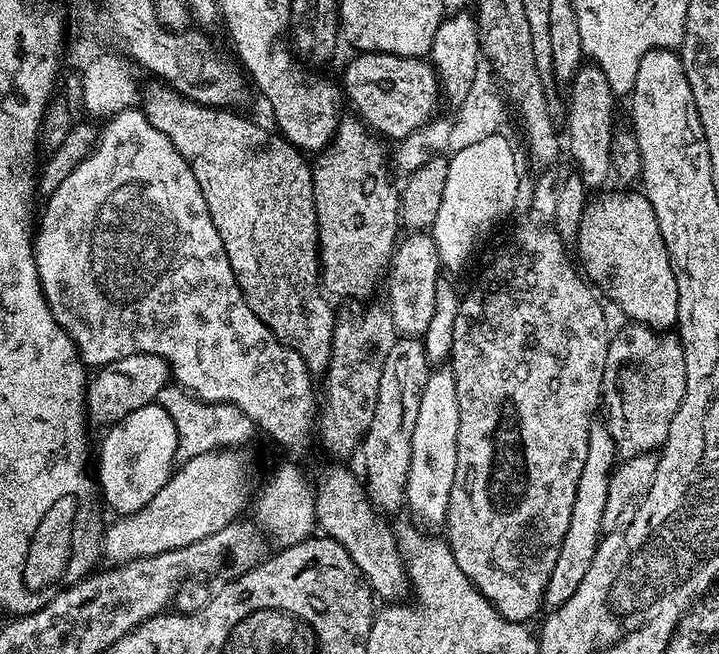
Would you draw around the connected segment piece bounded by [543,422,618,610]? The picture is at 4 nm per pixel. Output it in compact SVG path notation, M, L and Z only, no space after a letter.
M593 422L590 426L590 446L586 450L586 463L582 466L582 478L574 490L574 510L570 510L570 527L566 529L566 538L562 538L562 550L558 550L558 559L554 561L554 570L550 570L550 582L546 582L543 607L555 610L563 606L578 590L590 562L602 539L602 513L606 511L606 497L610 494L610 478L618 463L615 442L604 422Z

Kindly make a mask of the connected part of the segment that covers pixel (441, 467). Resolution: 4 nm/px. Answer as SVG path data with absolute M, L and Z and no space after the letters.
M436 366L429 371L422 390L422 402L418 402L418 419L414 422L414 442L410 454L406 504L409 509L412 507L417 521L440 525L447 521L457 458L458 390L451 367Z

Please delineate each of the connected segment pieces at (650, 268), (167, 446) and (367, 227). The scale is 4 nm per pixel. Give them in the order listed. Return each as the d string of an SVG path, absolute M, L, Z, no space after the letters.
M643 191L612 192L590 201L580 216L580 241L576 246L580 250L583 275L605 297L608 295L620 307L621 314L629 316L629 321L648 325L652 330L677 327L676 270L666 250L654 206L650 206Z
M158 403L142 406L142 410L134 410L134 414L126 414L117 424L107 429L104 441L100 444L100 480L98 476L98 491L103 503L116 511L117 517L129 516L172 477L174 465L178 457L178 430L174 426L174 418L166 414L166 410Z
M355 114L341 115L340 125L336 128L336 137L323 152L315 157L314 163L311 165L312 170L312 193L314 194L314 202L316 203L316 225L318 226L318 242L320 243L320 283L329 297L337 296L340 300L360 300L364 302L369 299L368 296L376 288L376 283L385 279L388 266L392 263L392 253L398 247L398 235L396 231L401 231L400 219L400 199L401 193L398 188L392 185L392 180L388 177L388 168L390 172L390 156L384 153L381 137L373 134L368 125Z

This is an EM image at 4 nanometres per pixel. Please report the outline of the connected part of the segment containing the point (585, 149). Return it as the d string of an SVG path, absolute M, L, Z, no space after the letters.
M593 64L583 65L576 72L575 78L570 82L570 100L568 102L568 120L566 128L568 130L568 140L566 136L566 144L570 146L568 150L571 159L575 162L578 178L580 174L581 180L590 188L600 187L611 175L612 172L612 142L614 139L614 102L616 95L612 87L606 81L606 76L602 74L599 67Z

